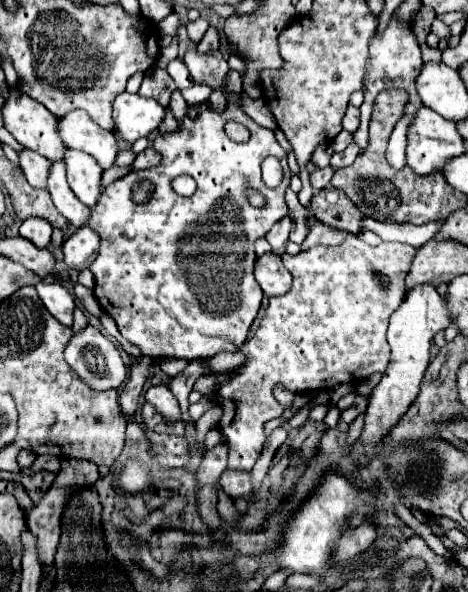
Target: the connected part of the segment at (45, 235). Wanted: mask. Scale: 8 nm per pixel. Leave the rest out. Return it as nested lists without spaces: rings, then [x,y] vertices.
[[[28,217],[20,227],[20,235],[38,247],[48,247],[52,239],[52,225],[40,217]]]

